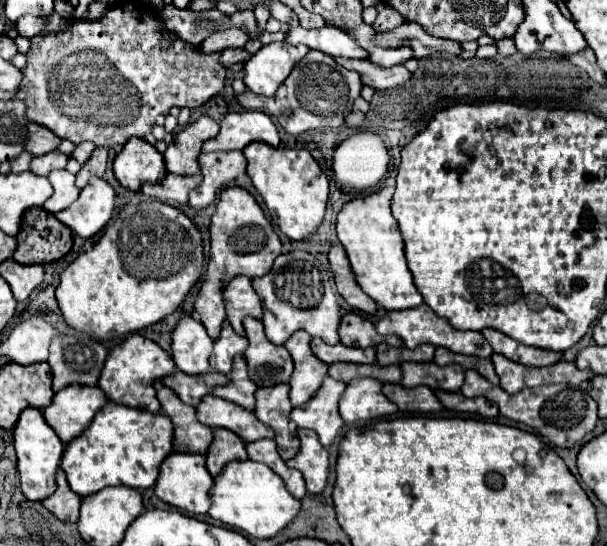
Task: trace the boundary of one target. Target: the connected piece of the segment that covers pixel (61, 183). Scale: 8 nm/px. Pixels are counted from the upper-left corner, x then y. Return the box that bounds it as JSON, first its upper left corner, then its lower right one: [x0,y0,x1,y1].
[43,169,79,213]

